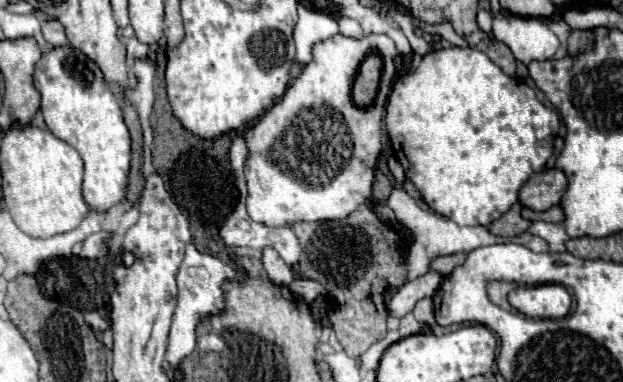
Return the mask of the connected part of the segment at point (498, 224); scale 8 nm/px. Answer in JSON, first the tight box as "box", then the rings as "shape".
{"box":[489,202,529,236],"shape":[[[515,202],[509,212],[505,212],[499,220],[495,220],[489,228],[497,232],[499,236],[517,236],[529,228],[529,220],[521,216],[521,202]]]}

